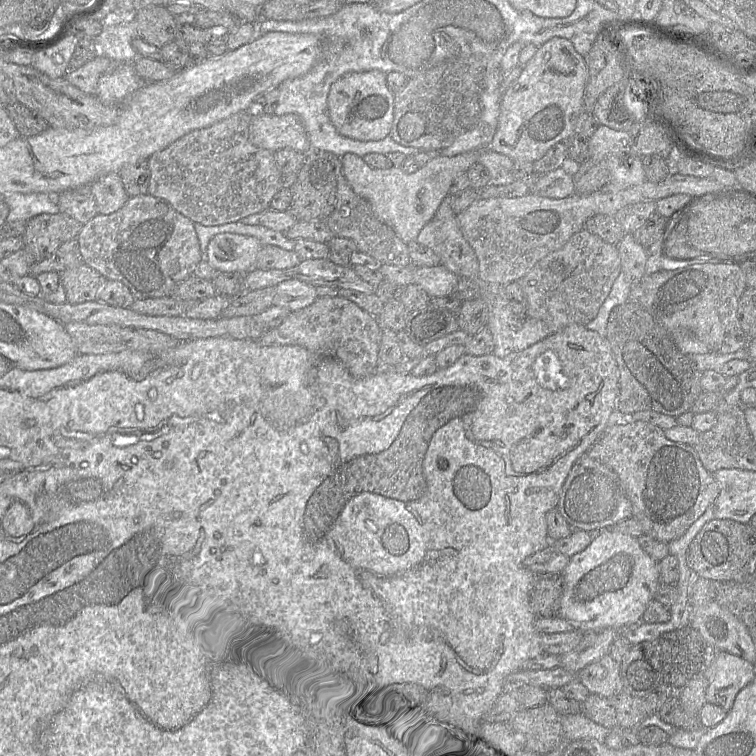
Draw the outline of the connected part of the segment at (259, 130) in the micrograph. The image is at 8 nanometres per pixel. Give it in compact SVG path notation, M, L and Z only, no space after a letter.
M255 111L249 127L250 141L257 147L276 152L291 148L306 153L311 148L300 117Z

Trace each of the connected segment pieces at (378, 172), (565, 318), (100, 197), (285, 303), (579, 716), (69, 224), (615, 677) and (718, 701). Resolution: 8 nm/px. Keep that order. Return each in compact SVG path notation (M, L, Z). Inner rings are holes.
M472 150L452 157L440 155L410 174L400 168L371 168L362 157L353 153L345 153L340 158L343 175L352 190L370 203L378 220L408 244L433 218L443 199L449 195L452 181L478 163L479 154L480 150Z
M583 229L573 235L561 249L537 262L516 282L520 284L526 299L526 316L542 321L550 334L554 334L571 325L586 326L591 322L597 316L620 272L621 262L617 245L608 244Z
M117 172L104 175L90 184L90 193L96 201L97 213L103 215L118 211L129 198Z
M292 279L276 286L274 306L296 312L311 305L317 299L316 287L300 280Z
M582 713L560 715L560 721L563 738L571 741L594 739L604 744L611 729L595 723Z
M62 212L37 215L26 222L22 235L23 249L31 257L32 263L38 263L55 253L63 243L77 239L82 227L83 224Z
M607 654L577 672L577 679L590 694L611 698L622 691L620 663Z
M710 652L704 675L708 680L706 702L727 712L737 693L754 679L755 665L727 652Z

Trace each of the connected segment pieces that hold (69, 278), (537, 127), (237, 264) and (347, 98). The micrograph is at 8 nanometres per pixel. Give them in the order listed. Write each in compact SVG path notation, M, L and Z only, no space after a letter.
M82 263L61 272L60 280L66 291L67 302L81 304L97 300L98 293L107 279L98 271Z
M552 37L541 46L522 67L518 78L502 94L500 114L493 138L488 147L504 154L513 162L532 162L540 159L554 144L566 141L575 131L583 118L584 90L588 79L588 68L584 56L574 48L570 39Z
M220 233L207 248L207 261L217 272L247 273L256 269L256 258L263 245L253 236Z
M380 70L350 72L340 77L330 87L327 106L332 124L343 136L361 141L377 141L390 133L394 94L388 88L386 74Z

